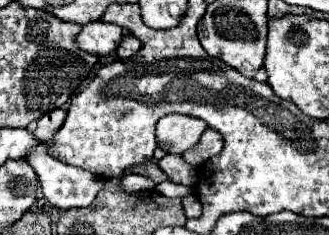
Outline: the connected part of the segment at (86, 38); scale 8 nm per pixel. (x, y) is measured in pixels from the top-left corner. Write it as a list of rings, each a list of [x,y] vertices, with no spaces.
[[[100,20],[82,26],[80,34],[76,36],[78,48],[96,56],[108,56],[118,48],[120,40],[122,40],[122,28]]]

